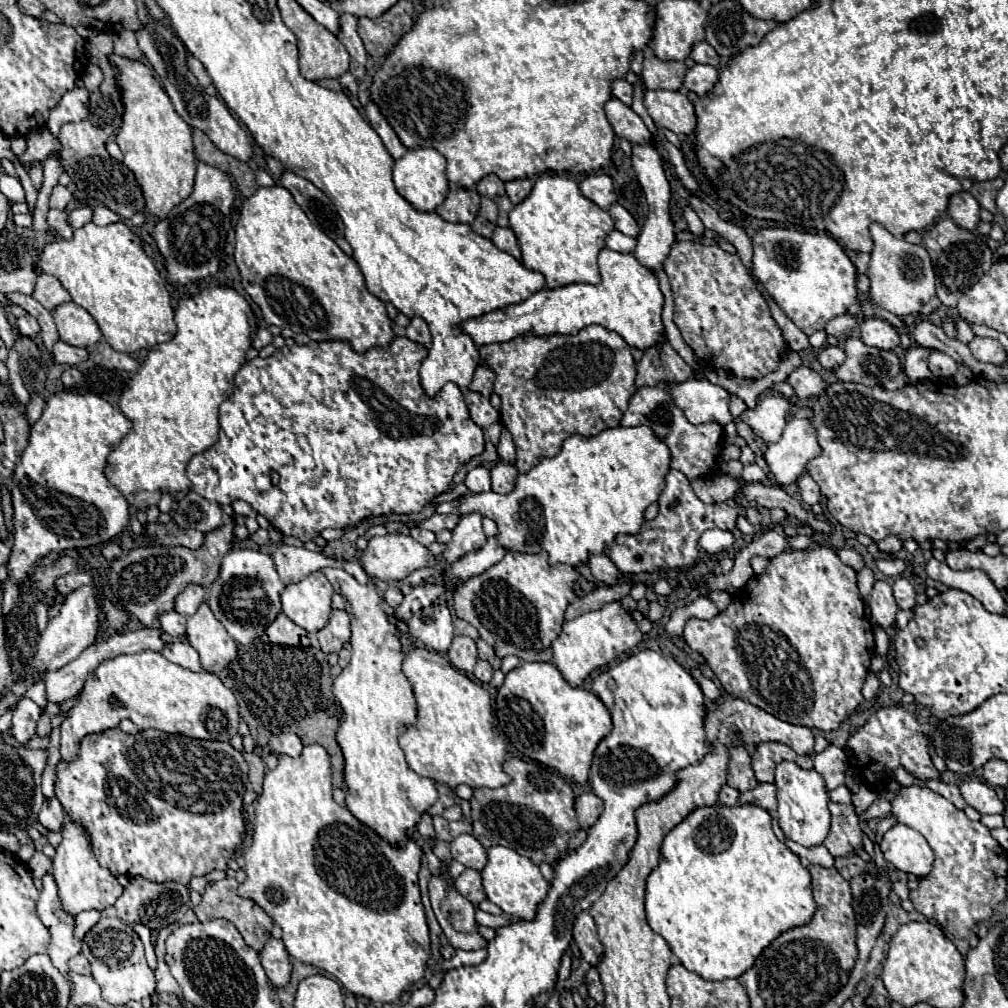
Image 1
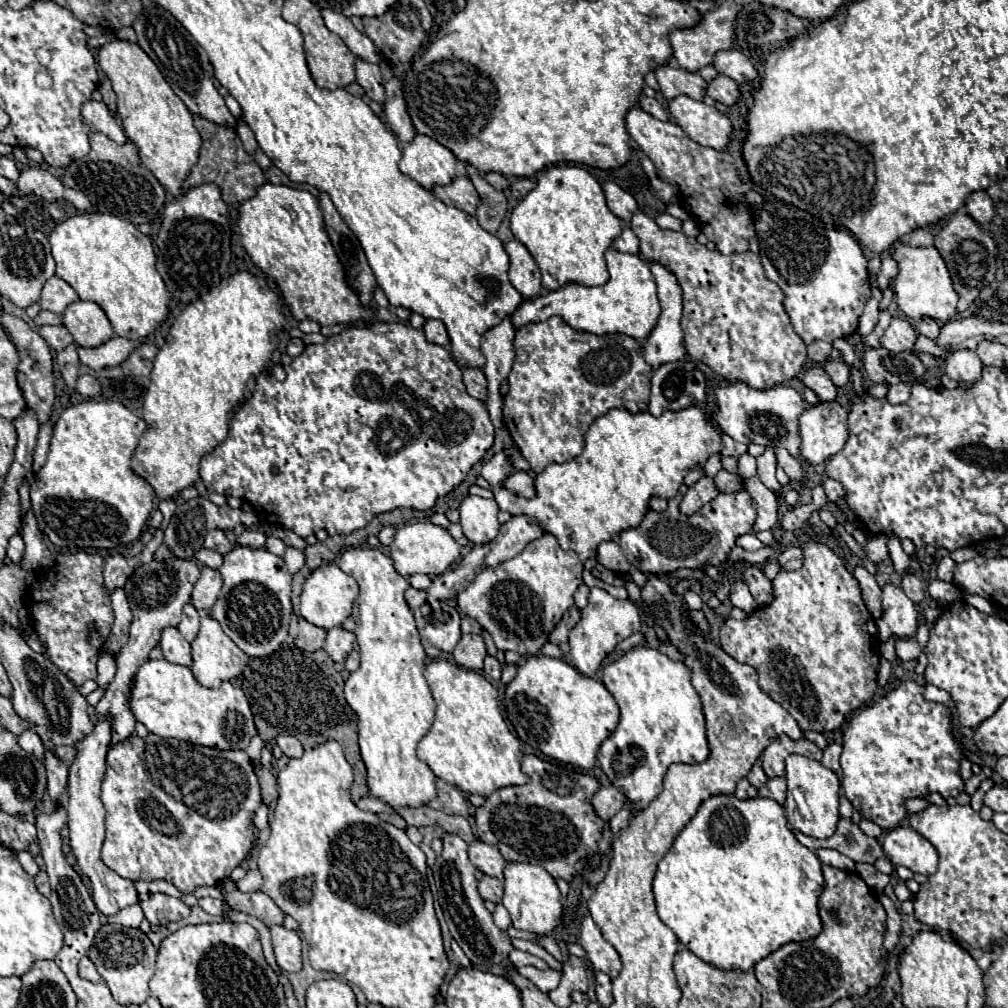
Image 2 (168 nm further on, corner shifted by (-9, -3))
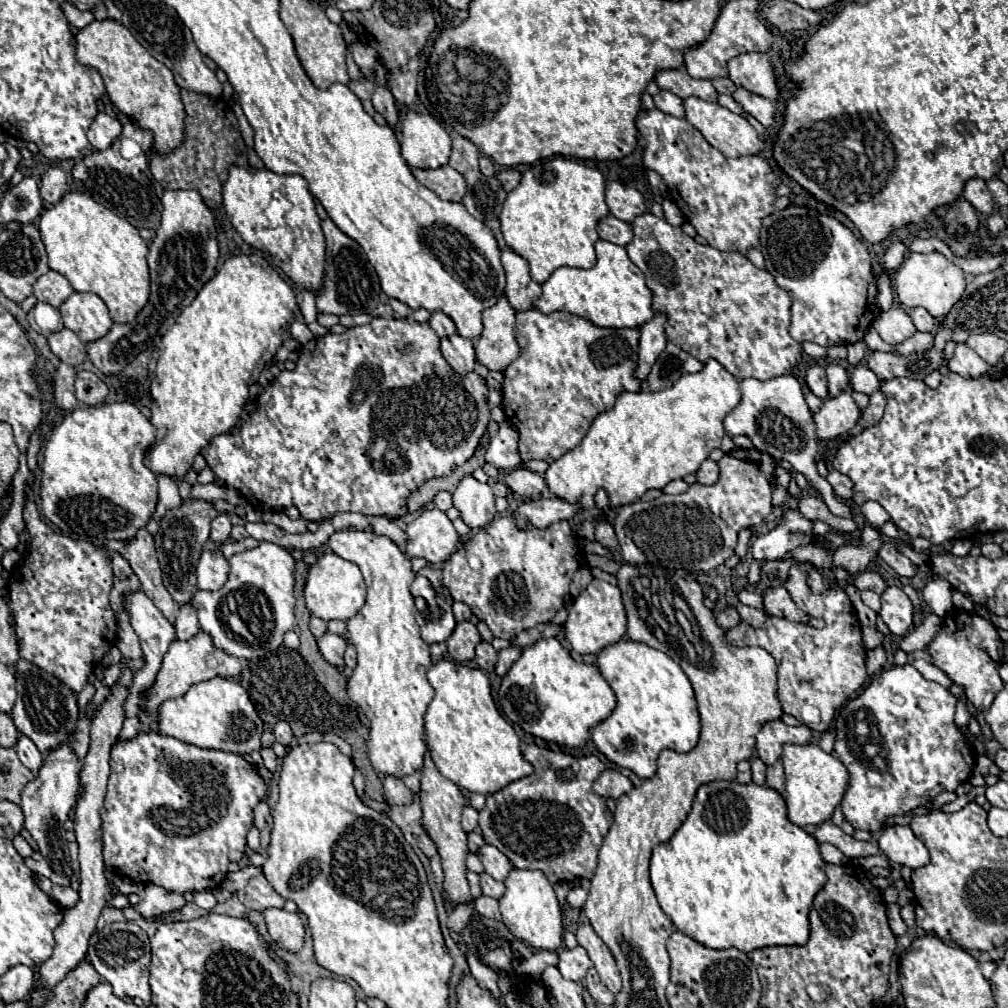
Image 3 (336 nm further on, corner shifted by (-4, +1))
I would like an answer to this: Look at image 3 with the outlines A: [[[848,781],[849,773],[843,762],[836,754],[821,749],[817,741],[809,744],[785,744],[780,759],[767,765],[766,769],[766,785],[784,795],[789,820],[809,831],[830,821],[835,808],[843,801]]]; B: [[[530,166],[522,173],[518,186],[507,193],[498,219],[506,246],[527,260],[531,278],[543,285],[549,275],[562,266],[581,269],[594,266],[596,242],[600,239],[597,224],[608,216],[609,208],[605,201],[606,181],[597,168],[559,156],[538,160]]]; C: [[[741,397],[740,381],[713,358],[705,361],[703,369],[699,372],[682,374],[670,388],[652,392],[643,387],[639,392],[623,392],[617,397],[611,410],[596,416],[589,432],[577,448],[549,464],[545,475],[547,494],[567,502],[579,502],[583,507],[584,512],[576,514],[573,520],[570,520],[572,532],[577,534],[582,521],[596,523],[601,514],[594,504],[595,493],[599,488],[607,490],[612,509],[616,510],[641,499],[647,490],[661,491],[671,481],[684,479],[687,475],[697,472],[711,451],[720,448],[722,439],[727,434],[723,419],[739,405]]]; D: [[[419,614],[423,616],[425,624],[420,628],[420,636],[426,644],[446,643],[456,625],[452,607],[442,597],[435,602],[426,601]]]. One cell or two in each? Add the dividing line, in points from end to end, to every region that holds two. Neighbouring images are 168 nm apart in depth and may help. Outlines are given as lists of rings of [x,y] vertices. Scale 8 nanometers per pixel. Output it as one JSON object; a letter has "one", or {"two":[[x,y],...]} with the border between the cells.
{"A":{"two":[[781,758],[785,776],[784,794]]},"B":"one","C":"one","D":"one"}

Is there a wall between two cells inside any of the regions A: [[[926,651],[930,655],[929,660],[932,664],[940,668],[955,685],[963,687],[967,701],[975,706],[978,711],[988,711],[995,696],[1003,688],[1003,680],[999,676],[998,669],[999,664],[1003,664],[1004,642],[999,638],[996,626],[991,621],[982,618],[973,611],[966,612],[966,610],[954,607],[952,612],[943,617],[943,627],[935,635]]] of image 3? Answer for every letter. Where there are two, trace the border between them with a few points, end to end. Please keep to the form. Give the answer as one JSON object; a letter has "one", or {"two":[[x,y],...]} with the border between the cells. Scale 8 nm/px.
{"A":"one"}

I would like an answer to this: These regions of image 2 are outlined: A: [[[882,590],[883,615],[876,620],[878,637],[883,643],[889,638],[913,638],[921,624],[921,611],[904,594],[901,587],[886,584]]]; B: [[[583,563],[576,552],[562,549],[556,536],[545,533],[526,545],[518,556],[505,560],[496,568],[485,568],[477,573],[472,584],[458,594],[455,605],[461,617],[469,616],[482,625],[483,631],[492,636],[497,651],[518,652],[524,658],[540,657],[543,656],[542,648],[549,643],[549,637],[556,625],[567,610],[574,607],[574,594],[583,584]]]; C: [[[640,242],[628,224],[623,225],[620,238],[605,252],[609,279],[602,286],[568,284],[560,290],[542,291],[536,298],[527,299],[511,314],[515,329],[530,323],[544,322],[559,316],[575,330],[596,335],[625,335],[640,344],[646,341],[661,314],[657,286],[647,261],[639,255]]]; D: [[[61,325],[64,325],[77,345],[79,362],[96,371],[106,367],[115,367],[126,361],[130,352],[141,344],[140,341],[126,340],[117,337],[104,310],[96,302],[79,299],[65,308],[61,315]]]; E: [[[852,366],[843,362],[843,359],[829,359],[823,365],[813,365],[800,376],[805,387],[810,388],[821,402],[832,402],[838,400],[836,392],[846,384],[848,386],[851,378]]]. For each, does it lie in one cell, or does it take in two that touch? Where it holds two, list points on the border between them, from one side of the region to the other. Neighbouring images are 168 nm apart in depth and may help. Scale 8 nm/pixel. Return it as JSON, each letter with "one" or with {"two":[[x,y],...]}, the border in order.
{"A":"one","B":"one","C":{"two":[[611,248],[625,252],[638,254]]},"D":{"two":[[115,336],[93,347],[77,347]]},"E":{"two":[[823,365],[823,370],[838,389]]}}

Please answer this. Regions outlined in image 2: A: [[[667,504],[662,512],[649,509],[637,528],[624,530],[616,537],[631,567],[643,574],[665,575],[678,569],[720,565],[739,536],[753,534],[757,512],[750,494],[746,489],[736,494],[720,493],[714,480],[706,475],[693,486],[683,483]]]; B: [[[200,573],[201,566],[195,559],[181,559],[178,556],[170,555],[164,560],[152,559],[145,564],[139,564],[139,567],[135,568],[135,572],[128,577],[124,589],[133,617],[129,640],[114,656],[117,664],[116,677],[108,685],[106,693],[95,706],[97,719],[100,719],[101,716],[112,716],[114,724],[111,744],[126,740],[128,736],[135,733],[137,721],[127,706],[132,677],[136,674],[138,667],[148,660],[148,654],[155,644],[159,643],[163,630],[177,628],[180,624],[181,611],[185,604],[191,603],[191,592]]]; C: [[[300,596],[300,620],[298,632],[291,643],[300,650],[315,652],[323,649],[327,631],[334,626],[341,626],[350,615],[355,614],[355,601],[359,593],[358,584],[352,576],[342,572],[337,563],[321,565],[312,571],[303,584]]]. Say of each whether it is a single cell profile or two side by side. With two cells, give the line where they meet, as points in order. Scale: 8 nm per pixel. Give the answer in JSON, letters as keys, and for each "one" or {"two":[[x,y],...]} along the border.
{"A":{"two":[[687,487],[678,504],[678,509],[686,515],[691,515],[710,499],[721,493]]},"B":"one","C":{"two":[[300,618],[303,617],[326,631]]}}

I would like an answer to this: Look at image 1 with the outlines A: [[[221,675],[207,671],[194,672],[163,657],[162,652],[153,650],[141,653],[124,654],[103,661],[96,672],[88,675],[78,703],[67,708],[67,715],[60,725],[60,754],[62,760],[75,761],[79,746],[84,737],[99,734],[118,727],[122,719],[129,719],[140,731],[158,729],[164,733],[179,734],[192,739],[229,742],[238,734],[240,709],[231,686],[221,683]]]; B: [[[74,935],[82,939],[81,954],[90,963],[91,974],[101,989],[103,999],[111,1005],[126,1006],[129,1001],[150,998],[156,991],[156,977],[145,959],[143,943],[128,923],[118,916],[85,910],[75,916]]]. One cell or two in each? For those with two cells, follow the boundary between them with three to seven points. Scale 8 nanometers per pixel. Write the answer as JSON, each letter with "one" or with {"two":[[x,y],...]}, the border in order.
{"A":"one","B":{"two":[[102,916],[91,927],[82,938]]}}

